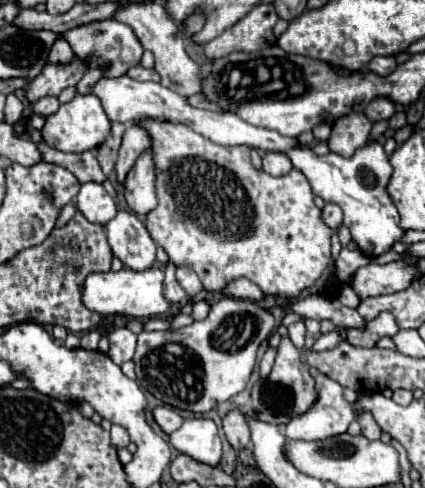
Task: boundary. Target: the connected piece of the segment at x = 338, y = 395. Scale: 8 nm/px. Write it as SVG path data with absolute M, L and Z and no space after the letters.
M311 369L311 375L317 379L319 399L305 415L289 421L289 425L285 427L289 439L327 439L345 433L349 423L355 419L351 405L343 399L343 387L339 383L333 383L319 371Z

